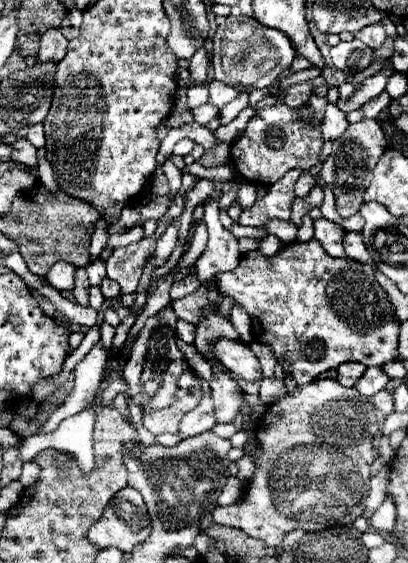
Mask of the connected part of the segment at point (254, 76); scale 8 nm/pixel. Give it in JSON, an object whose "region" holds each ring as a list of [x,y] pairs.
{"region":[[[229,16],[213,36],[215,78],[241,90],[267,88],[283,70],[291,66],[295,58],[297,50],[291,38],[281,30],[259,24],[255,18]]]}

